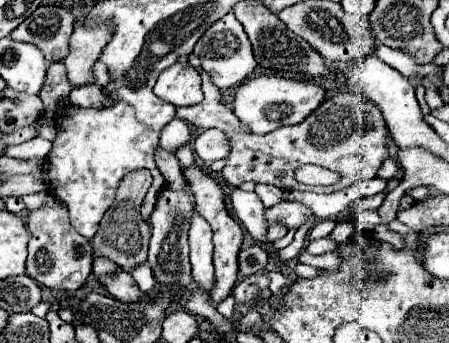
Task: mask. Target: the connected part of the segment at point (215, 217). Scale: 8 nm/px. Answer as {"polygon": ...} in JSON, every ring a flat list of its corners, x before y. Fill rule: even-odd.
{"polygon":[[192,164,188,166,188,170,182,168,182,174,188,182,188,188,190,192,194,194,196,198,196,212,212,226,214,230,214,268,216,268,216,284,212,286,212,304,218,304,220,300,224,300,232,286,236,284,236,278,238,278,238,266,236,266,236,258,238,258,238,252,242,248,242,228,240,224,228,214,228,208,226,208,226,202,224,202,224,190,220,188,220,184,210,176,206,174,198,164]]}

